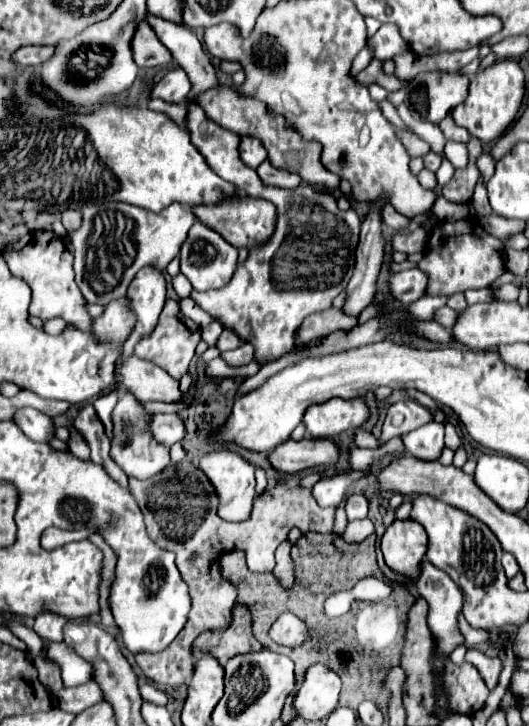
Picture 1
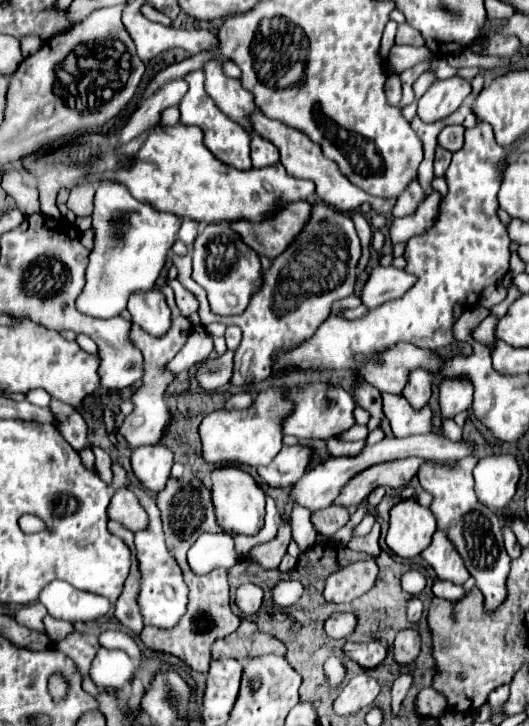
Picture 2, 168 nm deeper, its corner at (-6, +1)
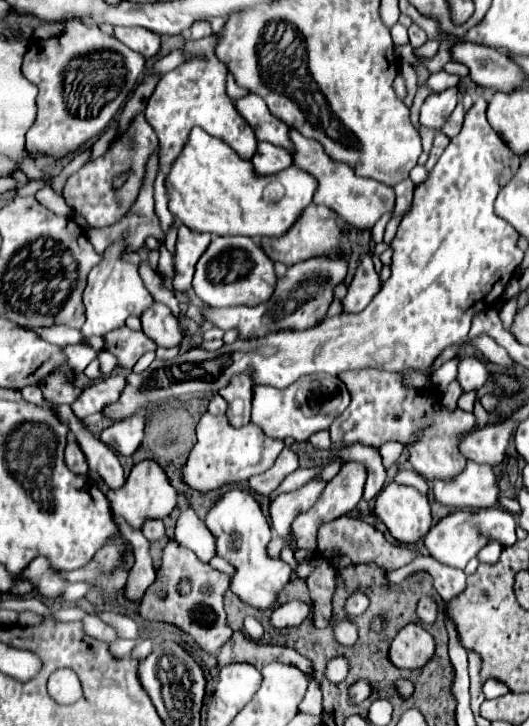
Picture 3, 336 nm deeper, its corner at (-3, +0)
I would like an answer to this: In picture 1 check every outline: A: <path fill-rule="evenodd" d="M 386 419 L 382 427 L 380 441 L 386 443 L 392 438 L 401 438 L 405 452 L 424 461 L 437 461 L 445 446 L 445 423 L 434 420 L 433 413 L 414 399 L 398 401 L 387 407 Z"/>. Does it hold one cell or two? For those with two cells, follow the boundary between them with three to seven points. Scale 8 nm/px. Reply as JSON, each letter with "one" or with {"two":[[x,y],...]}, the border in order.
{"A":{"two":[[433,420],[409,432],[405,432],[401,437]]}}

